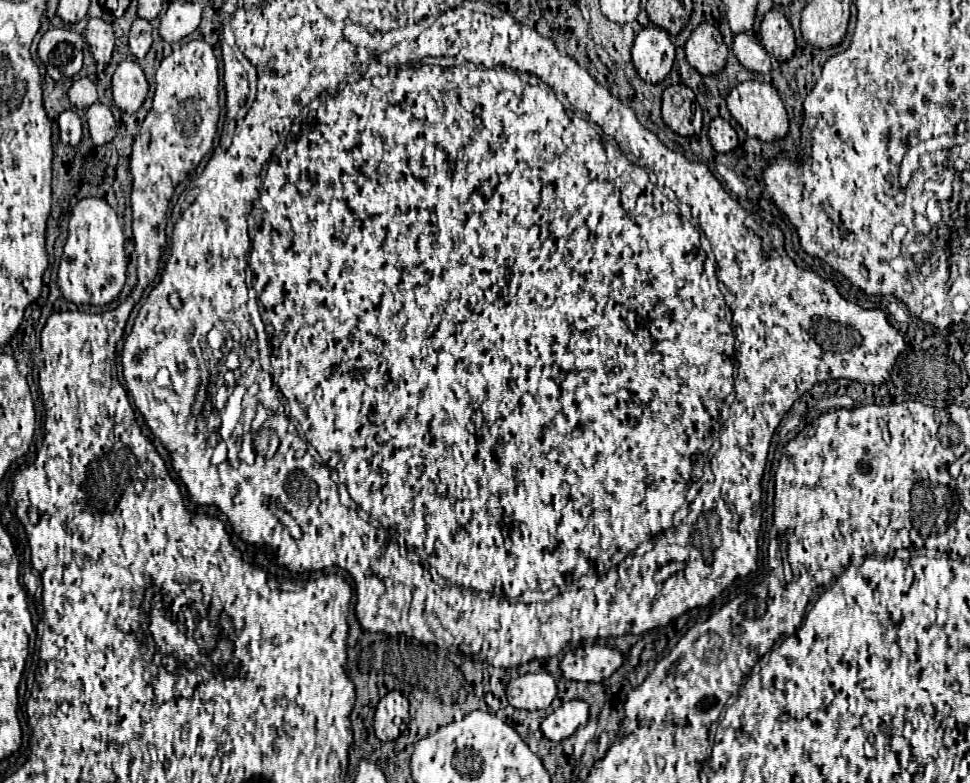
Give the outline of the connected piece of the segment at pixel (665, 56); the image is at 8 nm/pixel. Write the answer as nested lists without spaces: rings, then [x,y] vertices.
[[[647,27],[637,35],[633,45],[633,65],[645,83],[661,83],[669,75],[673,61],[675,47],[663,29]]]

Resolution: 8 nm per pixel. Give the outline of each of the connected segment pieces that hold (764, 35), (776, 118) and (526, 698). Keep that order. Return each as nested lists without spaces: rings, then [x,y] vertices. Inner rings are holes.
[[[769,11],[761,23],[761,43],[771,57],[777,61],[787,61],[795,51],[795,37],[791,23],[779,11]]]
[[[745,81],[745,83],[737,85],[727,97],[727,109],[737,119],[737,123],[745,129],[747,135],[757,137],[761,141],[773,143],[777,139],[783,139],[789,133],[789,117],[787,117],[785,105],[783,105],[777,89],[773,89],[767,83]]]
[[[527,673],[510,681],[506,687],[509,703],[517,709],[547,709],[557,695],[557,683],[551,673]]]

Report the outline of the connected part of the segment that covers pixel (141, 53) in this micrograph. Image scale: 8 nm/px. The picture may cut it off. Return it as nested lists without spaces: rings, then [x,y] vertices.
[[[135,19],[129,31],[129,51],[137,59],[143,59],[151,47],[151,41],[151,23],[145,19]]]

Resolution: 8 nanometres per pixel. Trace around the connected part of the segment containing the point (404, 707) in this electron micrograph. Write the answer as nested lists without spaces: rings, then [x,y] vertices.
[[[387,693],[375,711],[375,733],[381,741],[395,741],[409,725],[409,701],[399,693]]]

